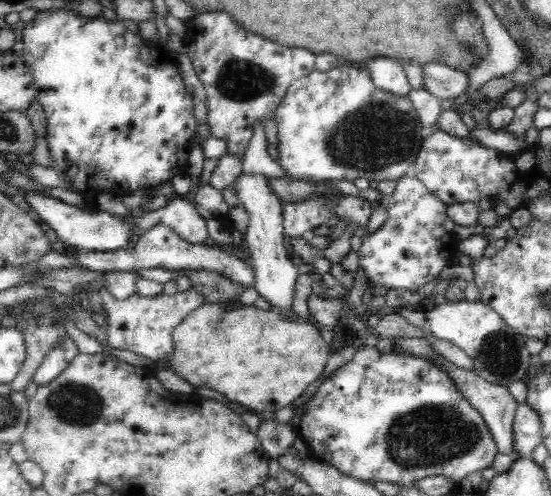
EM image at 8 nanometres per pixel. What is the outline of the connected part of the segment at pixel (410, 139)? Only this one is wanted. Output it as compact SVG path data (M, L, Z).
M348 63L346 65L338 65L324 72L316 69L310 75L292 82L274 117L278 124L279 144L277 149L279 152L279 164L287 173L287 177L292 180L302 180L304 177L308 177L308 179L315 177L316 179L326 179L326 181L328 179L354 180L358 179L358 177L365 177L368 180L377 182L399 180L401 177L411 174L412 167L421 148L421 143L427 134L427 130L424 129L418 119L416 110L412 108L412 104L410 104L410 100L406 96L394 95L376 88L376 86L372 85L372 78L370 78L368 70L366 71L364 67L358 69L357 65Z

